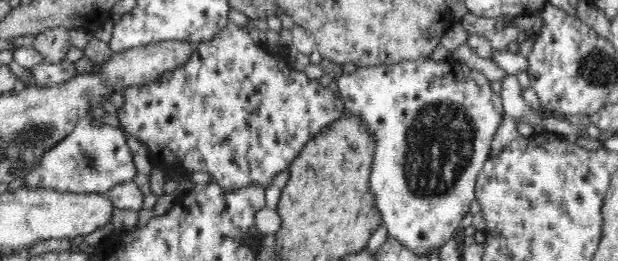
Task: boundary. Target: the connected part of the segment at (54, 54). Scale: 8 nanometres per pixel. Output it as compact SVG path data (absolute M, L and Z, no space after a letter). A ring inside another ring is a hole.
M63 27L45 29L44 32L36 34L35 41L34 49L46 62L64 61L72 46L69 30Z

